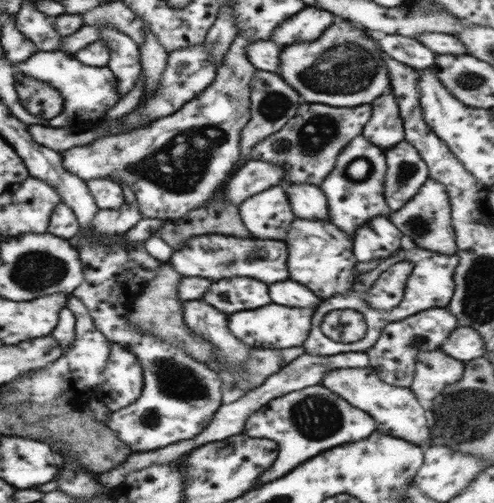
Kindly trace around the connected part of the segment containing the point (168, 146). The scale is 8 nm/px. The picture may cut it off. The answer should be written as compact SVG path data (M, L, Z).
M239 33L225 54L224 64L216 69L215 81L203 93L197 95L188 104L183 105L179 111L153 121L149 126L125 131L117 135L103 136L103 139L77 146L63 153L63 167L69 173L89 181L102 177L110 179L121 185L126 183L135 193L138 209L144 218L169 221L183 217L187 211L203 207L215 193L224 186L227 177L235 172L235 165L241 157L240 133L249 122L250 95L253 86L254 73L258 70L248 60L248 45L255 40Z

